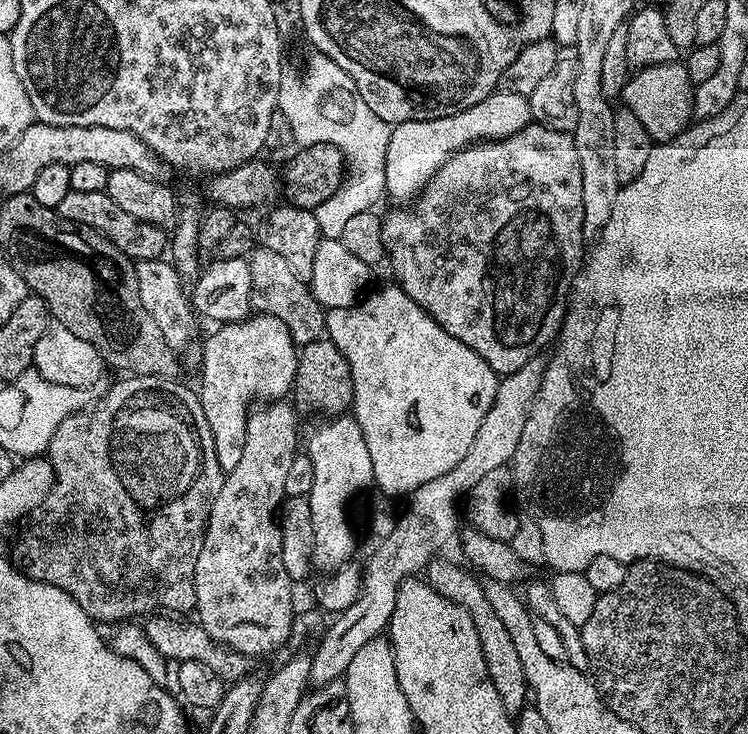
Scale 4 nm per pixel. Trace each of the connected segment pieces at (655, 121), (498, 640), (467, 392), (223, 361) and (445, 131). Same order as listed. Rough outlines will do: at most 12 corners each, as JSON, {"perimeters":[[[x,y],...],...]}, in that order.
{"perimeters":[[[687,63],[633,71],[622,104],[654,142],[694,120]],[[429,561],[426,582],[470,614],[504,709],[530,700],[526,674],[484,584],[463,563]],[[395,282],[327,309],[375,487],[466,457],[500,385]],[[278,318],[222,324],[200,356],[219,466],[248,413],[293,391],[298,346]],[[497,90],[458,114],[393,127],[386,192],[412,202],[452,155],[533,123]]]}

